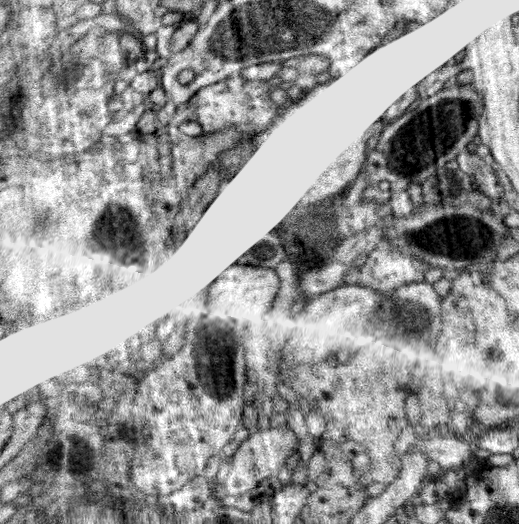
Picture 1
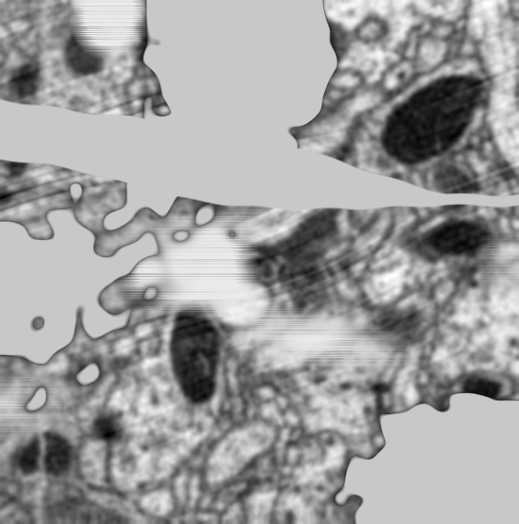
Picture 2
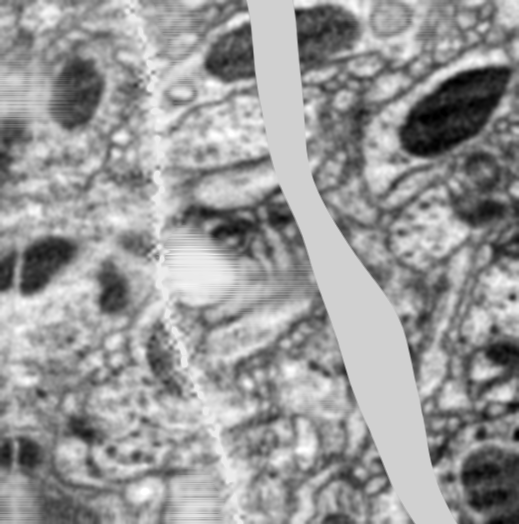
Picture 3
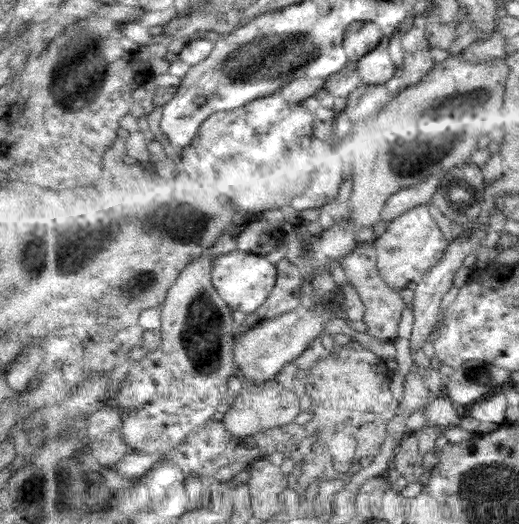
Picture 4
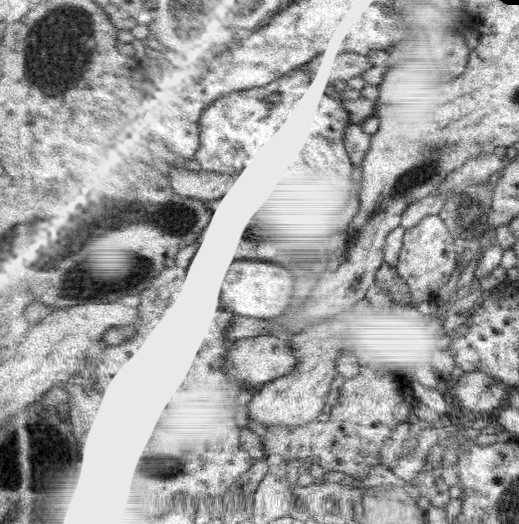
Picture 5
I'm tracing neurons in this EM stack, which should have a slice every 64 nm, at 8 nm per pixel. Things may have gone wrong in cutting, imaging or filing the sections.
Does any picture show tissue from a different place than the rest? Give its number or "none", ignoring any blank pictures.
none

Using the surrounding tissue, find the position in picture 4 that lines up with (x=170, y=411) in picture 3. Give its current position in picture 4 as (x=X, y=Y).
(x=192, y=392)

